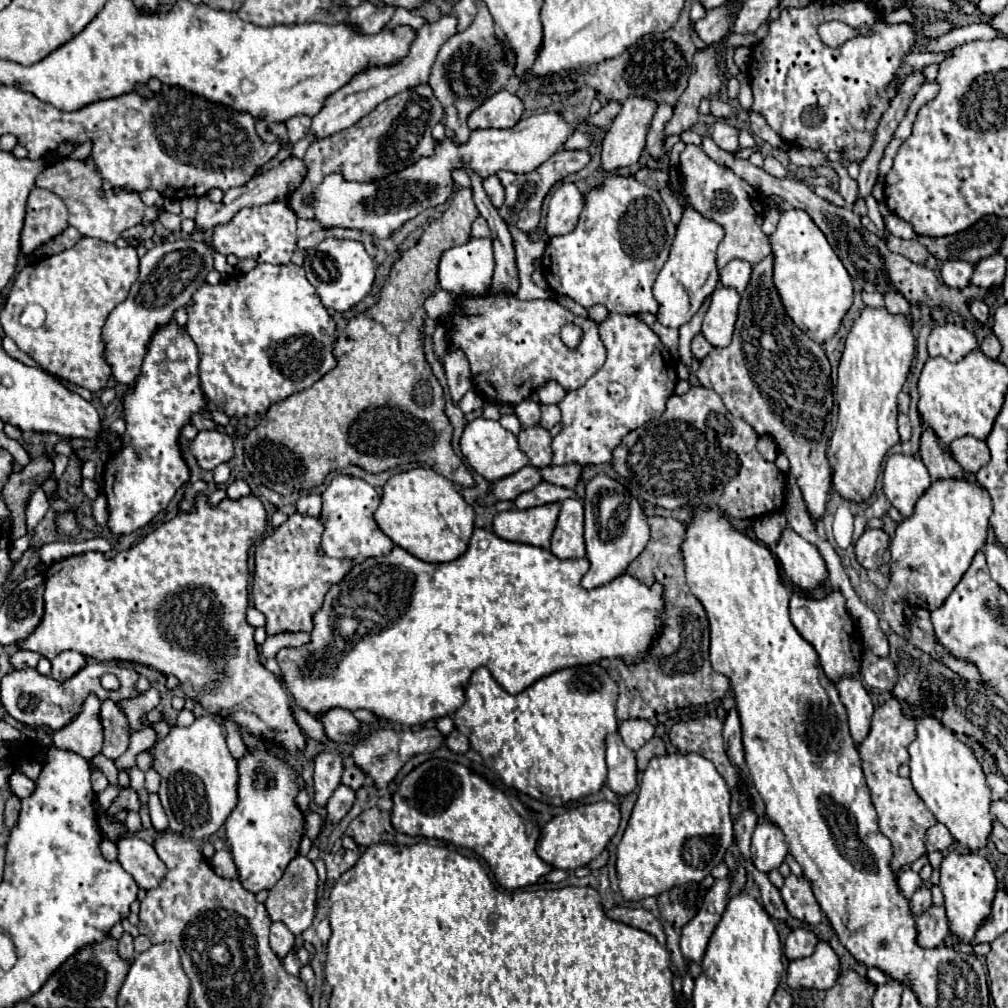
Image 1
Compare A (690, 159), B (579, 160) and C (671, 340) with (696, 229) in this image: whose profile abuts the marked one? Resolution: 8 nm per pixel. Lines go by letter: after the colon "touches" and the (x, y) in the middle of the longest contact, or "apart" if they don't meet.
A: touches (715, 223)
B: apart
C: touches (664, 325)

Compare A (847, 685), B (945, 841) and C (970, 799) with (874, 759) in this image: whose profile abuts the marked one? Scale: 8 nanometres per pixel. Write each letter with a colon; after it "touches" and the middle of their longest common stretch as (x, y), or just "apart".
A: touches (869, 729)
B: touches (925, 834)
C: touches (922, 799)

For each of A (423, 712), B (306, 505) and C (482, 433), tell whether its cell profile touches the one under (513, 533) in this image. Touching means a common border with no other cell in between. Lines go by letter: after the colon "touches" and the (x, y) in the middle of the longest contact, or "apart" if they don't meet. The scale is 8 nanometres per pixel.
A: touches (518, 542)
B: apart
C: apart

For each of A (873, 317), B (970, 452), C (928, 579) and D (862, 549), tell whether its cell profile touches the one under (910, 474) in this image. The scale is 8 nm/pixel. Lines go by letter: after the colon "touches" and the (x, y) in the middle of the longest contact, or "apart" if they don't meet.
A: touches (882, 465)
B: apart
C: touches (918, 499)
D: apart

